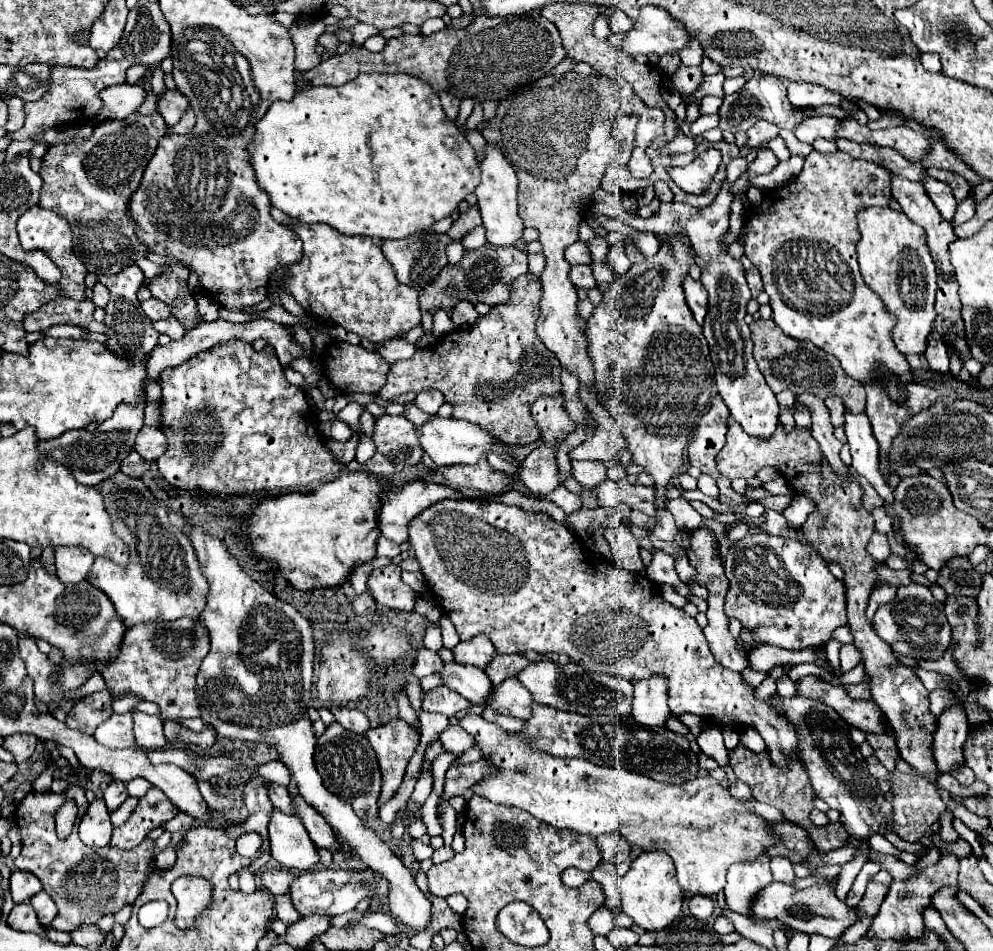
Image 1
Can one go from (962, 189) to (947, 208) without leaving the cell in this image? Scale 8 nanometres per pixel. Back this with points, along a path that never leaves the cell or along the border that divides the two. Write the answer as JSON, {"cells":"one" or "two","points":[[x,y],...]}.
{"cells":"two","points":[[930,177],[936,178],[937,180],[943,181],[945,182],[945,184],[951,186],[955,198],[958,200],[958,202]]}

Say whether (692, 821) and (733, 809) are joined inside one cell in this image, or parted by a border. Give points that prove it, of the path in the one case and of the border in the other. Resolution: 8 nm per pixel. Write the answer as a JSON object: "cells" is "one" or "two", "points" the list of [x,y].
{"cells":"one","points":[[714,818]]}

